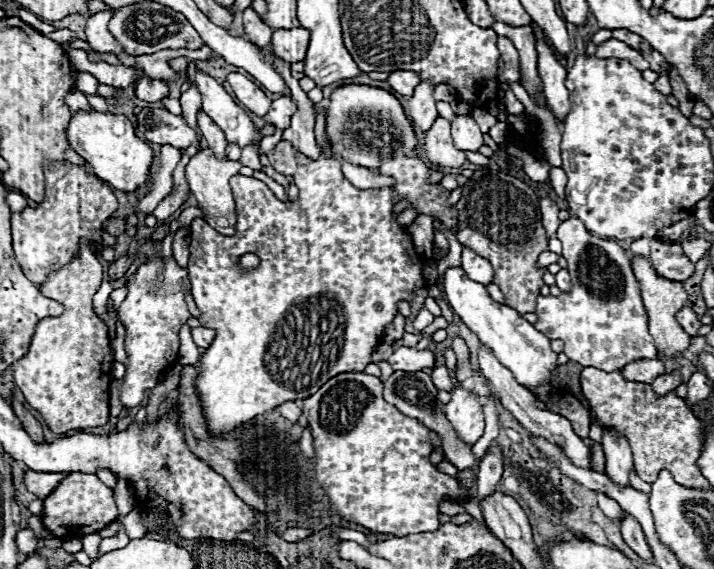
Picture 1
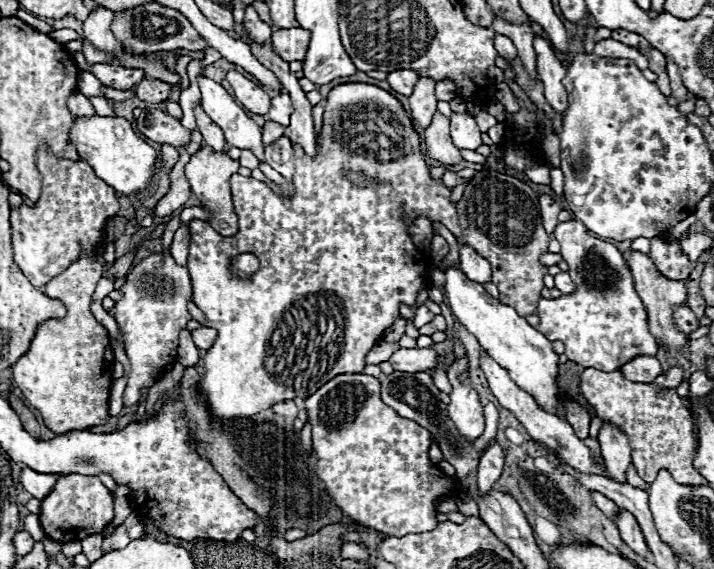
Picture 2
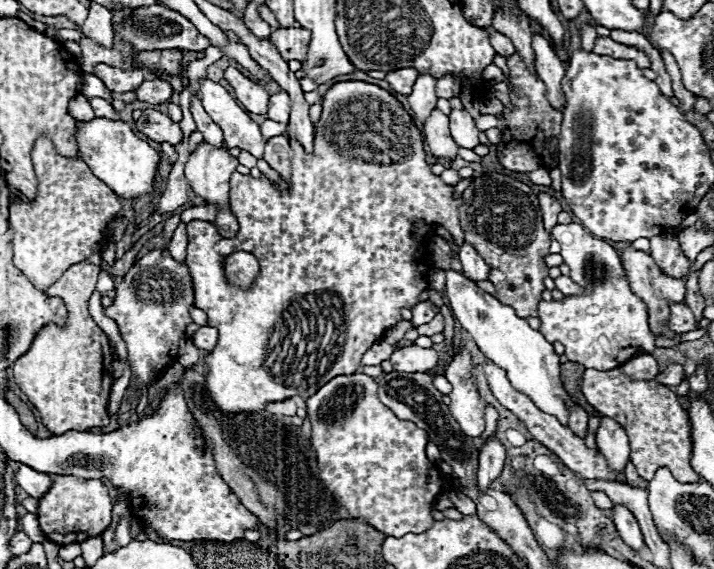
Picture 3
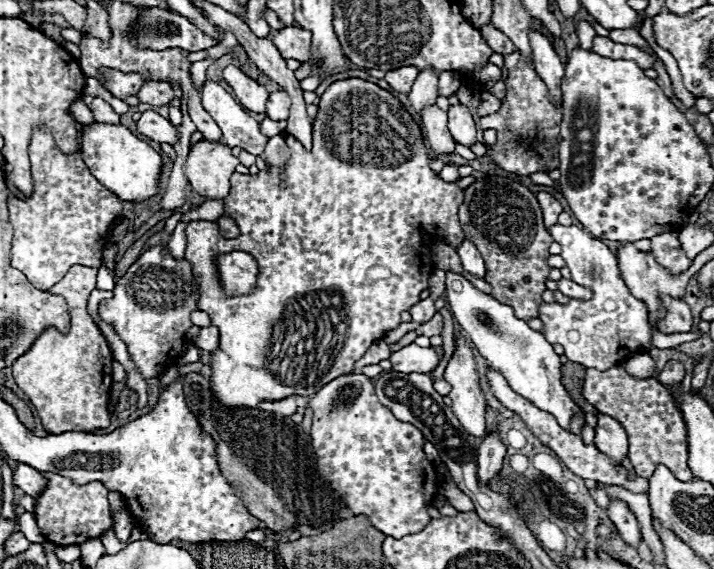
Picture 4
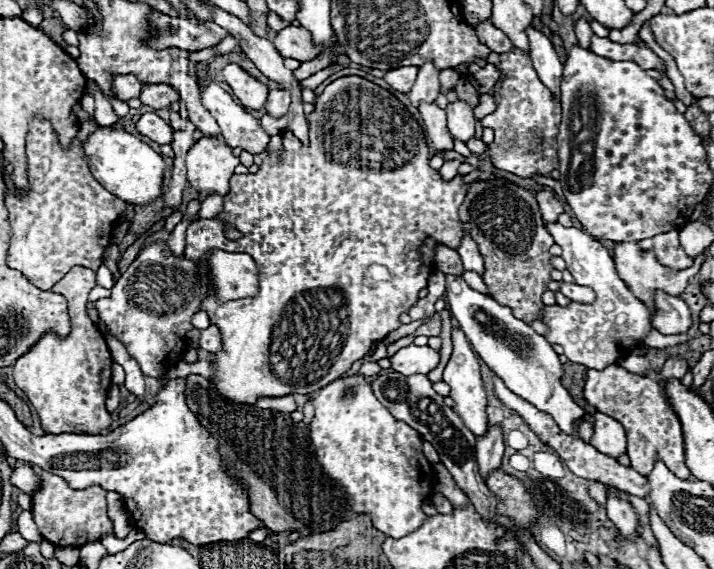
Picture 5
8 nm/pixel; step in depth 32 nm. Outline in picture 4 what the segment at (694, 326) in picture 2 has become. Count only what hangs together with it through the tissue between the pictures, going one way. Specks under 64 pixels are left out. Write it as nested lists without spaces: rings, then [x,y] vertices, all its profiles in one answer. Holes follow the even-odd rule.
[[[662,296],[662,304],[666,308],[666,316],[658,322],[658,328],[666,334],[676,334],[676,332],[690,332],[692,330],[692,314],[686,302],[674,300],[668,296]]]

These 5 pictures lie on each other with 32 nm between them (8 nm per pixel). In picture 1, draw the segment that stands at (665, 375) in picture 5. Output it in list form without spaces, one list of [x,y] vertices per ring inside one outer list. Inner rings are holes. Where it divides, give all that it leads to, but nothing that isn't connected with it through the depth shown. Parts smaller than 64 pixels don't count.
[[[670,372],[670,374],[664,374],[664,376],[658,376],[654,382],[652,382],[652,388],[658,396],[666,396],[668,392],[672,392],[674,388],[678,388],[682,384],[680,380],[680,372]]]

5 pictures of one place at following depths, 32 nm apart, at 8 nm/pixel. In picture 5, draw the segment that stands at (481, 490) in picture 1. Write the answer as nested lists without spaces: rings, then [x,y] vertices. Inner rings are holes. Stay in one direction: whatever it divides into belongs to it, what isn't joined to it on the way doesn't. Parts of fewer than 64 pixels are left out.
[[[498,424],[488,428],[488,432],[478,438],[478,442],[476,442],[476,460],[478,460],[482,480],[486,480],[486,476],[490,476],[490,472],[494,472],[502,466],[504,448],[506,446],[502,442],[502,430],[500,430]]]

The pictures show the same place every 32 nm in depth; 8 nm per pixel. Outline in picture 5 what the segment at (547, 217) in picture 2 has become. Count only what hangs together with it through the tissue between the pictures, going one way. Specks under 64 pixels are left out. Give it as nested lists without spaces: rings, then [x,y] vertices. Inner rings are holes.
[[[542,190],[542,192],[536,194],[536,200],[538,200],[538,204],[540,204],[540,210],[542,210],[542,214],[544,214],[544,222],[546,222],[546,224],[548,224],[548,222],[556,222],[558,216],[564,212],[562,202],[556,200],[552,192]]]

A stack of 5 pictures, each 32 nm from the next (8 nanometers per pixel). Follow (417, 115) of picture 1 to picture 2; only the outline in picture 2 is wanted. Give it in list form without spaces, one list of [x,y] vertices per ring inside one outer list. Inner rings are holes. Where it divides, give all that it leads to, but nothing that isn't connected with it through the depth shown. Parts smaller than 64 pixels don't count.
[[[420,78],[410,96],[412,120],[416,122],[418,128],[426,130],[430,126],[430,120],[434,118],[434,112],[436,112],[436,102],[438,100],[434,98],[434,80]]]

